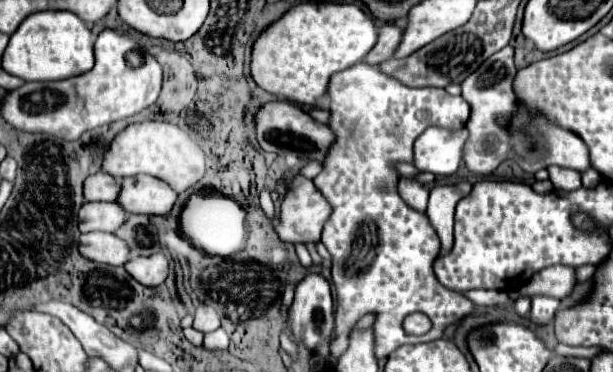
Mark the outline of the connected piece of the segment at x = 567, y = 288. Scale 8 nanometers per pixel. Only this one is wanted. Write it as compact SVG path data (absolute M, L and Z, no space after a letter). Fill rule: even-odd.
M551 266L551 268L545 268L541 272L537 272L525 286L521 286L517 292L511 294L511 298L515 300L519 294L551 294L553 298L567 298L575 284L577 284L577 270L573 266Z

